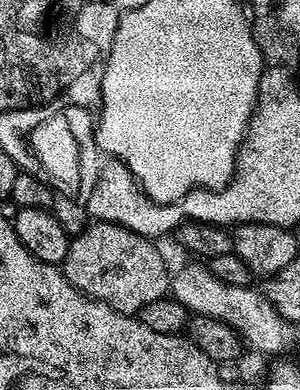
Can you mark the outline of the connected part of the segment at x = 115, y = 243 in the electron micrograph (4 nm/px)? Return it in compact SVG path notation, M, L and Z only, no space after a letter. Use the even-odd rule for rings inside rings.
M94 221L69 243L63 263L65 278L96 302L105 302L118 314L140 315L151 300L166 297L171 290L171 275L166 259L148 238L110 222Z

